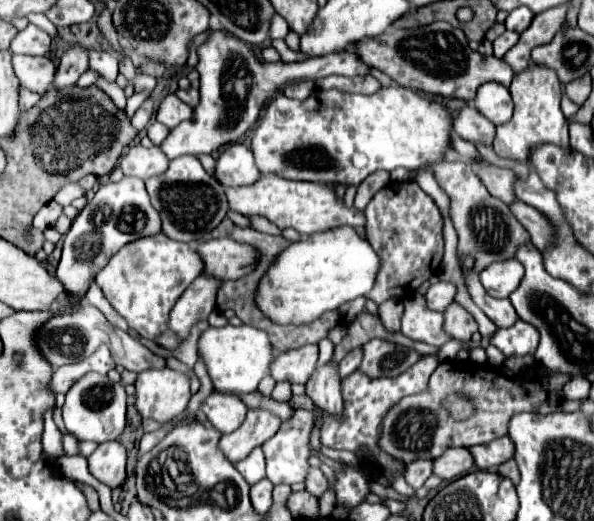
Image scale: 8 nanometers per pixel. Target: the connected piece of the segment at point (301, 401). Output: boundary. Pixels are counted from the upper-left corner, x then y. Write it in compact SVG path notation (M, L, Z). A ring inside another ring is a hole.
M307 395L292 396L290 400L290 405L293 409L306 409L306 410L316 411L319 420L321 418L321 413L318 410L317 406Z

